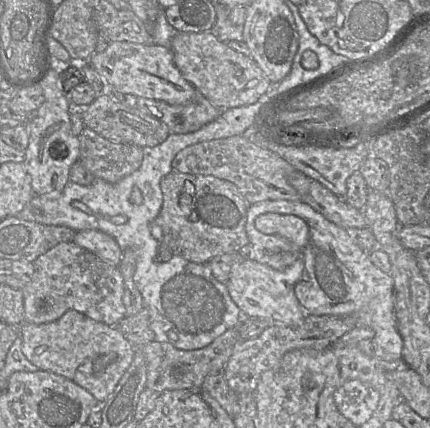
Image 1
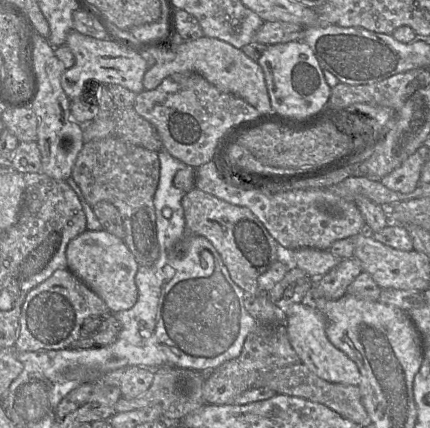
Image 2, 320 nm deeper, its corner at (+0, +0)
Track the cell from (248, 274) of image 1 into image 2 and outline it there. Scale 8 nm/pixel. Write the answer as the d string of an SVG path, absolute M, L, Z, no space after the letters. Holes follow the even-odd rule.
M312 303L292 304L285 312L285 326L292 348L300 357L301 363L306 365L309 370L328 382L359 386L361 374L356 363L330 342L325 331L325 317L313 307Z

